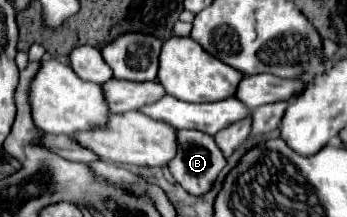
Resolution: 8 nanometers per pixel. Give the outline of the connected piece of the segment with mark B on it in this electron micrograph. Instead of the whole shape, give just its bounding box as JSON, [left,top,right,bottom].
[169,130,227,196]

